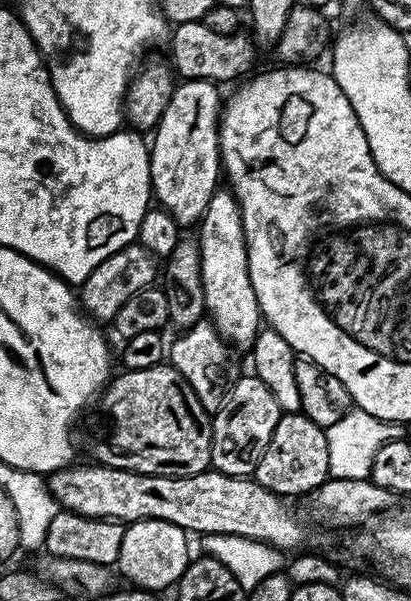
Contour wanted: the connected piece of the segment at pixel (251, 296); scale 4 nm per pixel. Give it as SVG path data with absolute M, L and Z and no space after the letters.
M218 188L211 196L211 204L207 204L199 223L199 231L195 237L199 244L208 321L212 322L230 347L248 351L262 329L263 319L259 300L255 300L255 288L251 288L249 253L241 223L241 205L237 203L232 190Z

